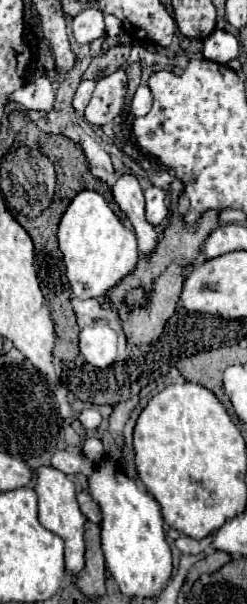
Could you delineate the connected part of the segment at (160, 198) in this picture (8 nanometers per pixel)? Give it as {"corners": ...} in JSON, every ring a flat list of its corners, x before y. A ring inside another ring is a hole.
{"corners":[[148,188,144,192,146,196,146,220,152,224,152,226,158,226,166,216,168,216,168,206,166,206,166,194,162,188]]}

